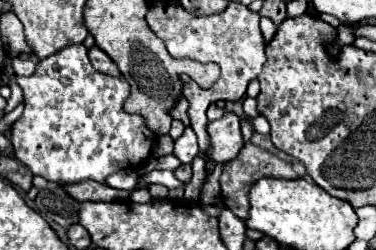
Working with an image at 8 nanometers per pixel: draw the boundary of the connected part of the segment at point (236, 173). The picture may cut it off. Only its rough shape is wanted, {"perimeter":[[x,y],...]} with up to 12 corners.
{"perimeter":[[245,144],[219,178],[223,202],[245,220],[263,176],[297,178],[289,162]]}

